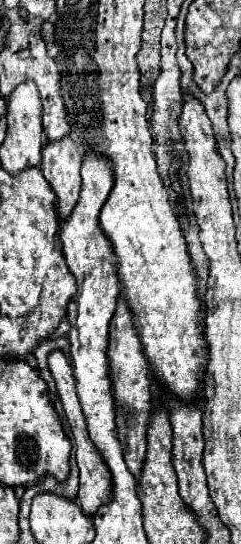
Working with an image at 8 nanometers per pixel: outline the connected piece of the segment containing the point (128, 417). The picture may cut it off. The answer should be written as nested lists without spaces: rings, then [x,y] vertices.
[[[121,298],[117,302],[117,310],[109,328],[107,356],[109,356],[109,366],[111,366],[113,394],[115,394],[117,432],[123,444],[125,464],[129,472],[137,478],[143,466],[141,460],[145,460],[145,450],[147,450],[147,424],[149,424],[149,414],[151,414],[151,376],[149,376],[149,364],[143,356],[143,348],[141,348],[141,342],[137,338],[135,326],[131,320],[131,312]]]

